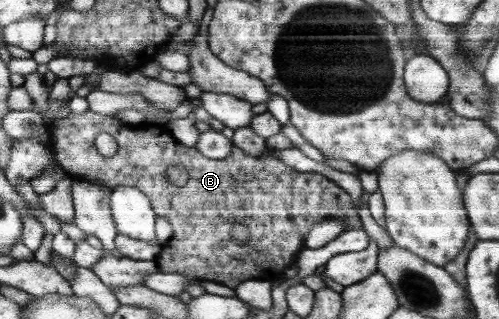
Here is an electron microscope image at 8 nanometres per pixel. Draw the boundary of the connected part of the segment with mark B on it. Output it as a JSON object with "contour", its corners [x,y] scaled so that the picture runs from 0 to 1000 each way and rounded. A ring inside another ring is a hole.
{"contour":[[[184,345],[164,361],[136,351],[132,373],[100,386],[98,404],[100,470],[140,561],[196,574],[220,599],[240,580],[273,586],[301,621],[309,671],[341,696],[345,743],[325,765],[325,787],[315,809],[325,856],[359,856],[369,868],[433,881],[469,909],[483,887],[505,875],[549,887],[565,875],[569,843],[589,824],[589,806],[601,793],[601,781],[613,781],[611,743],[631,699],[669,687],[685,696],[691,721],[725,715],[715,652],[685,586],[643,542],[593,536],[591,524],[545,489],[515,495],[469,461],[449,498],[419,495],[389,458],[357,448],[333,398],[261,395],[240,382],[232,361],[208,361]],[[198,417],[216,417],[232,436],[236,467],[228,489],[210,492],[192,470],[188,436]],[[341,517],[365,517],[375,530],[379,561],[365,586],[337,571],[331,536]],[[471,699],[493,699],[501,749],[497,768],[473,768],[465,755]]]}

